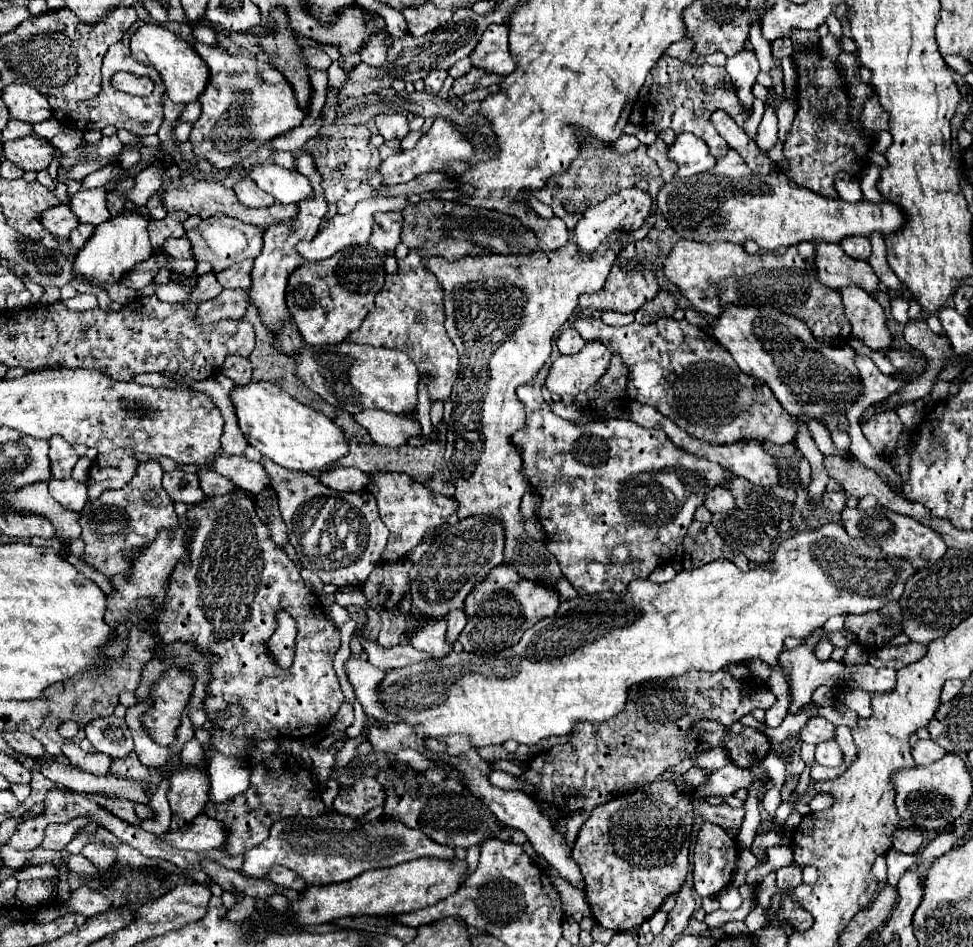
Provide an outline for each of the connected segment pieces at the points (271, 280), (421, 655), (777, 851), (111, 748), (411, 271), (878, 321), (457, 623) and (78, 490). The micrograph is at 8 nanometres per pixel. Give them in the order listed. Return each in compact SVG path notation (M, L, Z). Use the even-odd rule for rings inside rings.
M299 152L295 156L295 170L299 174L303 174L305 178L309 178L311 182L311 188L313 188L313 196L311 198L303 198L303 202L299 202L299 212L295 214L295 219L288 223L280 223L277 226L269 226L265 228L263 232L263 250L261 254L255 258L255 266L251 270L251 280L253 280L253 286L251 286L251 292L249 292L249 298L259 306L259 312L263 316L263 320L267 322L267 328L277 332L281 326L285 326L289 322L289 310L285 306L285 288L287 288L287 278L289 274L303 264L303 258L299 258L299 254L295 252L295 244L299 240L311 240L325 214L327 214L327 200L323 196L323 188L321 188L321 174L317 172L317 166L315 166L315 160L309 152Z
M363 640L363 650L367 652L367 658L371 660L371 664L375 664L375 666L379 666L383 670L403 668L403 666L409 666L409 664L419 664L419 662L433 660L427 652L419 652L411 644L383 648L383 646L375 644L375 642Z
M791 844L787 846L779 846L779 848L771 848L767 852L769 856L769 864L779 864L779 866L787 866L787 864L793 864L793 848Z
M95 718L85 726L85 734L97 752L111 758L125 758L133 750L133 738L123 718Z
M443 238L439 244L425 242L419 248L409 250L407 258L397 260L397 274L385 278L383 290L375 296L375 308L367 314L359 330L349 334L349 340L355 344L369 344L369 346L385 346L391 350L405 352L415 364L421 378L429 376L431 382L427 384L427 394L431 402L445 402L451 394L451 386L457 380L459 372L459 356L445 332L445 314L443 314L443 286L437 286L437 278L431 270L427 270L425 260L431 256L443 256L445 260L459 260L465 256L485 256L491 250L477 246L469 240L455 240Z
M843 286L839 292L845 316L853 326L853 336L875 352L887 352L893 338L885 326L885 312L881 304L859 286Z
M451 610L451 614L447 616L447 642L449 644L457 640L461 630L465 628L465 622L467 622L467 616L463 614L463 610Z
M73 478L69 480L51 480L49 482L49 492L51 496L67 510L73 510L73 512L79 512L83 510L85 502L89 500L87 496L87 484L85 482L77 482Z

